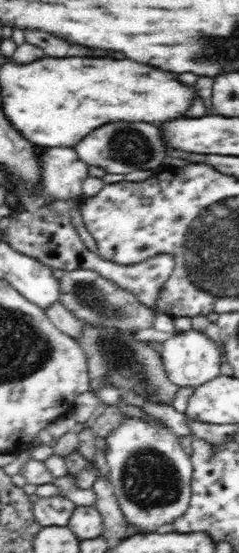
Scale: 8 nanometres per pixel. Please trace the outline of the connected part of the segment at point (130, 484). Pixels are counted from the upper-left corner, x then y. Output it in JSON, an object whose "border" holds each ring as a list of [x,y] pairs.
{"border":[[[125,414],[125,421],[121,421],[121,425],[105,437],[105,442],[107,444],[105,458],[110,469],[109,480],[113,484],[115,496],[126,522],[134,525],[136,533],[141,535],[169,530],[170,524],[177,517],[185,515],[191,499],[191,477],[194,467],[190,456],[180,444],[180,437],[170,427],[155,426],[140,417],[137,419]]]}

